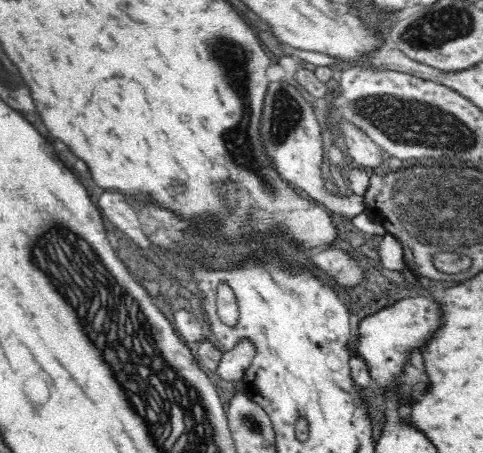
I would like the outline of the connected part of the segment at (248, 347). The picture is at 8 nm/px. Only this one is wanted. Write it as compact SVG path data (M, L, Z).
M239 338L231 349L225 351L215 372L227 380L241 380L246 369L252 364L254 356L256 343L252 343L252 339Z

